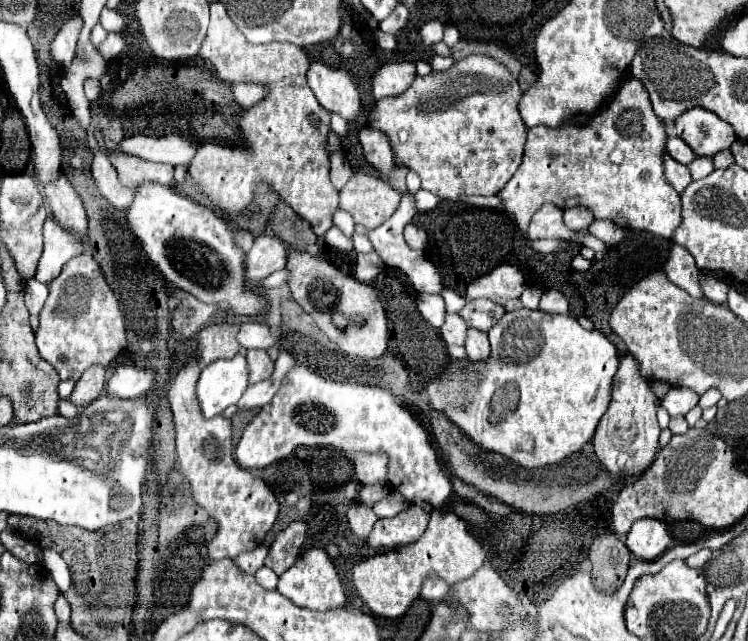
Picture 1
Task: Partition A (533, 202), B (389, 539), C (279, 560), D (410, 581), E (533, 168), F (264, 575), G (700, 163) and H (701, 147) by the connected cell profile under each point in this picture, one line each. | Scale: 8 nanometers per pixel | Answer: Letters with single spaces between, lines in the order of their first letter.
A E
B
C
D
F
G
H

